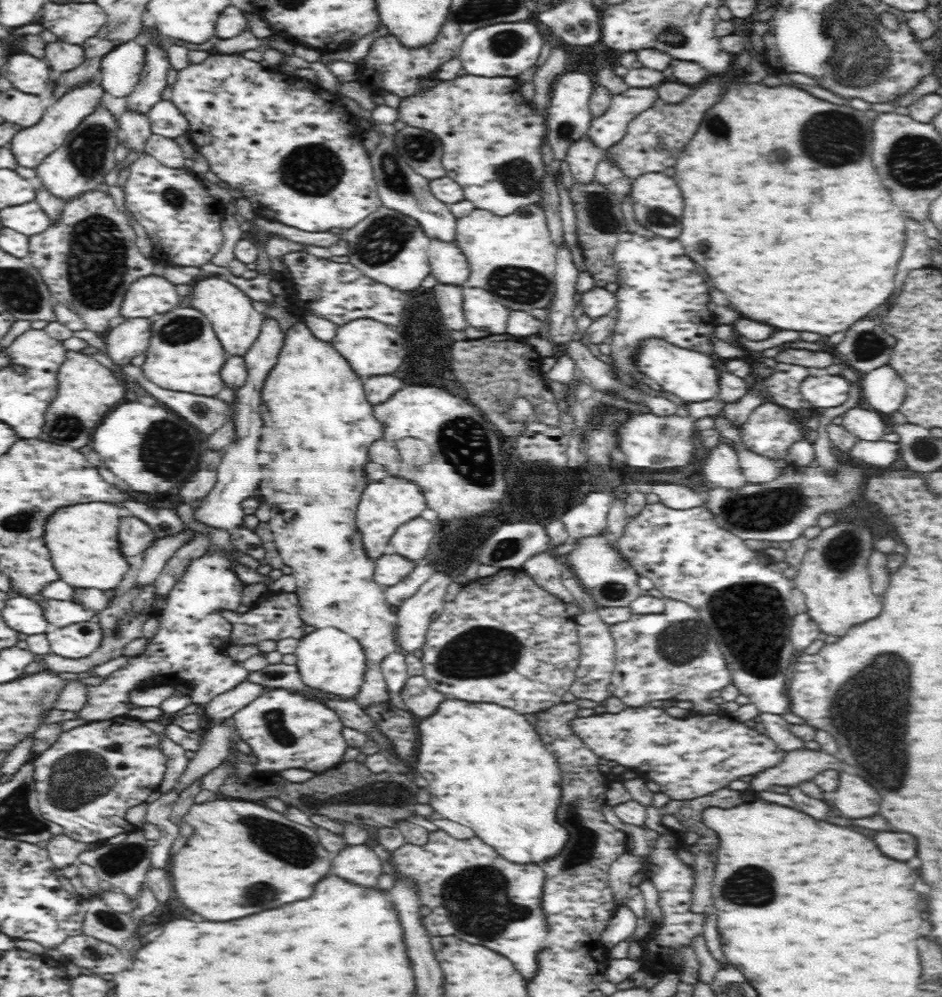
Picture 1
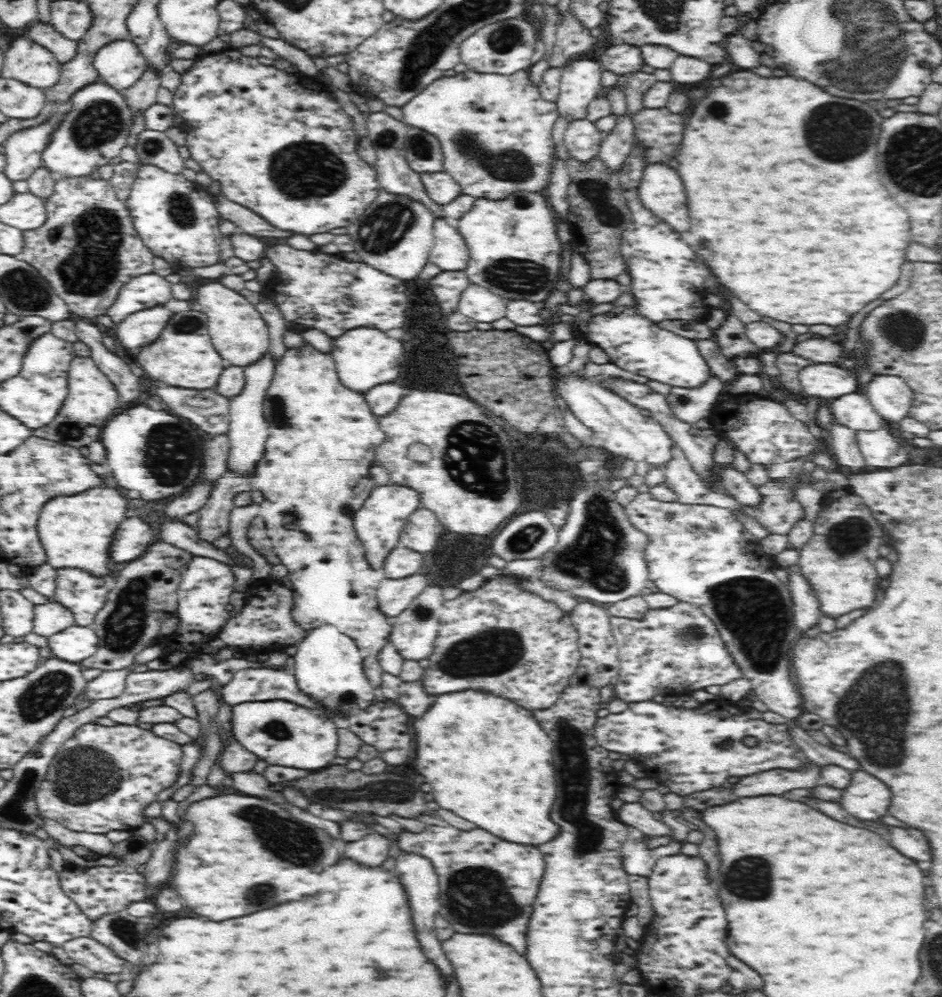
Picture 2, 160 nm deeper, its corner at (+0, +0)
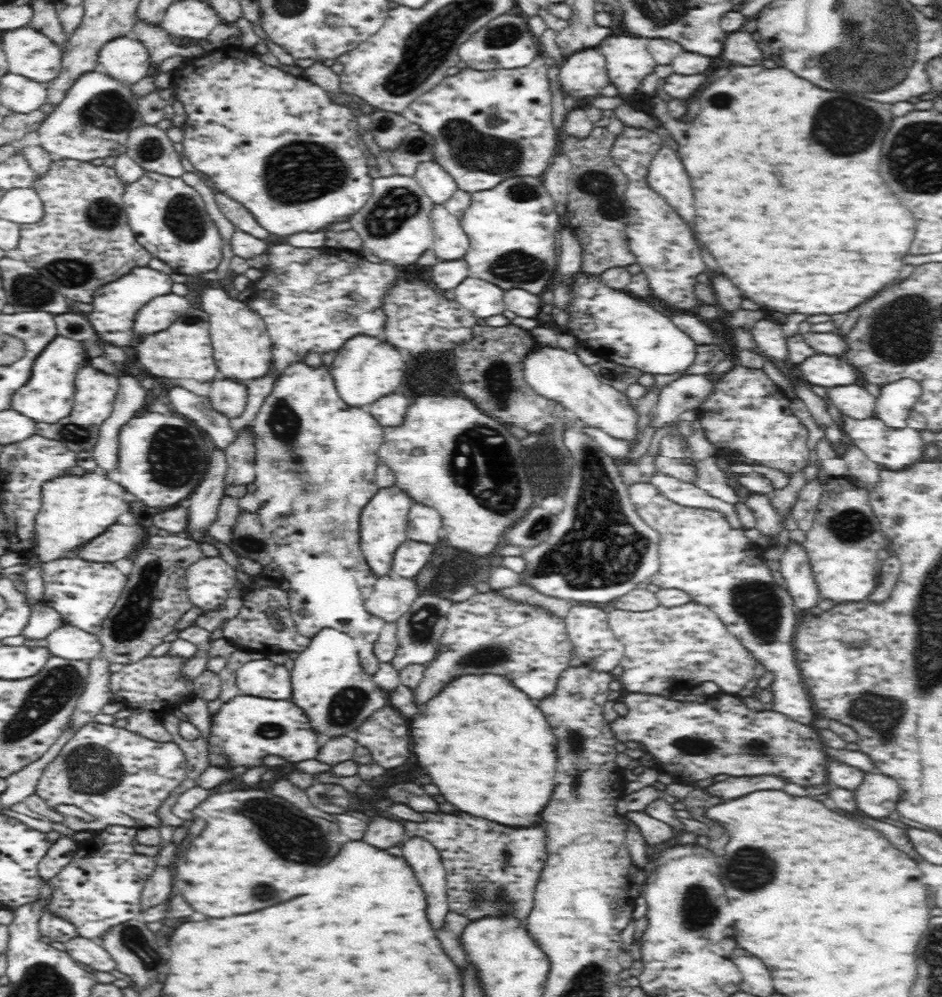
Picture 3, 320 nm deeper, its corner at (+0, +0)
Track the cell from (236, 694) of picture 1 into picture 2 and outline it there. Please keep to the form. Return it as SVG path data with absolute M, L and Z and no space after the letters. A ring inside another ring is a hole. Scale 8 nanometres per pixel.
M248 667L240 669L233 674L232 679L224 686L218 687L221 700L228 704L238 704L240 702L268 701L268 700L288 700L294 704L306 707L319 713L324 713L323 708L319 708L316 699L306 697L300 687L298 687L295 676L282 669L271 667Z

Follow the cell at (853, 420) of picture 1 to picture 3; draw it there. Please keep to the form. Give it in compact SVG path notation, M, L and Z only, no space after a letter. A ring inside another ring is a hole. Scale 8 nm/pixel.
M862 381L842 387L828 388L828 400L840 410L842 416L868 419L874 416L877 398L870 394Z

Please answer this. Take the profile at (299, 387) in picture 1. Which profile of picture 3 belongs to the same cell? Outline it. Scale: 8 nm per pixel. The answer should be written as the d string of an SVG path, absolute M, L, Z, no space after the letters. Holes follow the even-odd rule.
M304 362L290 364L274 381L273 390L263 403L256 420L253 420L251 425L256 447L252 489L259 501L268 500L276 494L282 494L282 496L286 494L286 500L292 500L294 504L294 516L282 518L284 522L290 522L290 524L272 526L276 534L270 532L268 540L264 540L268 557L281 571L281 579L288 580L290 583L288 592L291 618L298 632L308 638L314 636L314 632L320 632L322 628L336 628L340 632L346 632L357 640L360 664L366 674L376 674L379 660L373 652L373 643L380 635L385 620L364 610L364 600L372 594L378 578L364 560L359 536L359 520L362 509L379 489L375 481L375 470L381 463L378 449L384 440L383 426L369 414L368 410L350 408L342 402L342 397L338 394L328 368L324 366L313 368ZM308 528L330 530L328 532L330 542L326 544L326 548L320 548L320 546L314 548L312 544L308 546L308 550L296 550L298 546L284 544L302 536L302 534L294 534L296 530L308 530Z

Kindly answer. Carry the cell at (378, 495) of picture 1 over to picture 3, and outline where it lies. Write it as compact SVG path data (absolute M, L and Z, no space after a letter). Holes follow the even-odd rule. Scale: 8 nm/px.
M394 485L388 488L379 488L372 500L362 509L359 520L361 549L363 556L366 556L370 570L376 576L386 576L390 572L396 549L409 539L407 524L413 502L414 500L409 494Z

